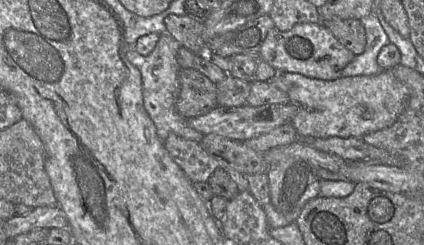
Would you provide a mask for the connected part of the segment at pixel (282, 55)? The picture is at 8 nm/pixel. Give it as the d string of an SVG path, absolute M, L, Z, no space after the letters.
M298 23L288 31L272 28L259 52L260 56L278 73L299 73L306 77L331 81L341 76L342 70L353 60L355 55L344 47L322 23Z

